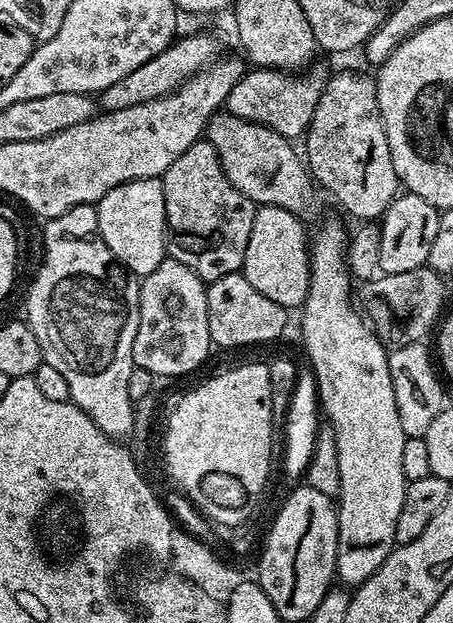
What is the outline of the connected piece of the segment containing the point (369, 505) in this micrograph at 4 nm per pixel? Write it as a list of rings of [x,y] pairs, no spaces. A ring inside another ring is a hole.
[[[327,221],[323,226],[320,227],[319,230],[316,231],[316,233],[313,233],[313,236],[309,241],[309,252],[311,254],[311,282],[309,283],[309,295],[305,299],[305,303],[301,306],[301,314],[303,313],[303,345],[305,348],[307,348],[307,357],[309,359],[307,361],[309,362],[310,369],[315,375],[315,383],[318,389],[318,404],[321,406],[322,412],[324,414],[325,412],[327,412],[328,418],[326,417],[326,420],[329,422],[331,430],[333,431],[333,435],[335,436],[335,450],[337,451],[337,467],[339,468],[339,495],[337,498],[337,512],[339,515],[339,542],[337,543],[337,559],[335,560],[335,572],[337,574],[338,580],[341,579],[344,581],[340,581],[344,586],[357,587],[361,583],[365,583],[365,579],[369,579],[369,575],[373,575],[373,571],[377,571],[377,567],[381,567],[381,563],[385,563],[385,559],[391,553],[392,548],[395,545],[395,524],[397,523],[397,514],[401,511],[401,503],[405,503],[405,487],[407,486],[408,482],[405,479],[405,475],[401,471],[401,447],[405,447],[405,443],[407,442],[408,437],[401,431],[401,415],[397,415],[397,399],[393,395],[393,379],[389,375],[389,367],[387,366],[388,350],[386,348],[383,349],[384,342],[381,340],[381,337],[381,342],[379,342],[379,337],[377,334],[375,334],[378,332],[376,332],[376,330],[372,328],[370,324],[368,324],[368,322],[365,320],[364,314],[360,312],[360,310],[353,304],[353,278],[351,275],[351,270],[347,264],[349,259],[347,256],[348,240],[348,230],[343,230],[343,225],[339,221]]]

